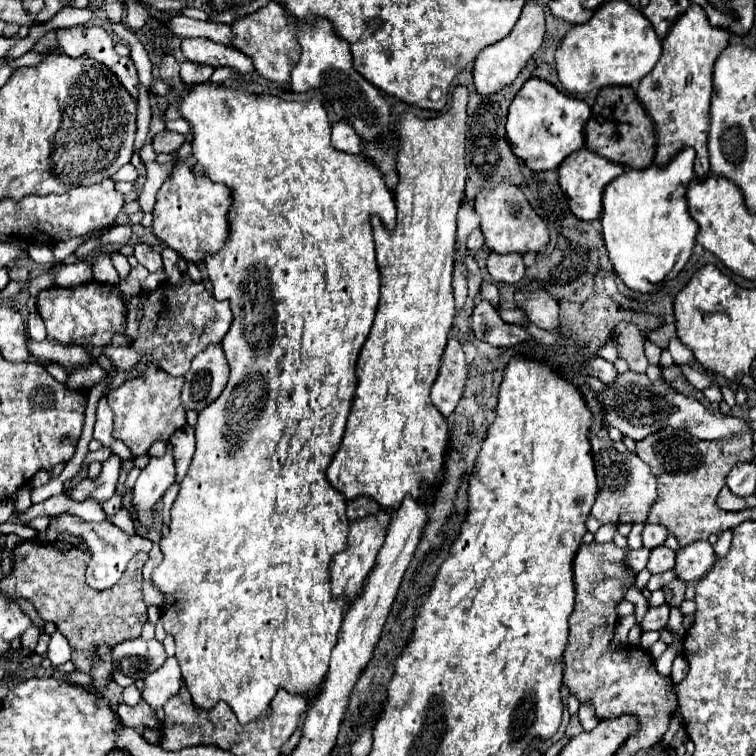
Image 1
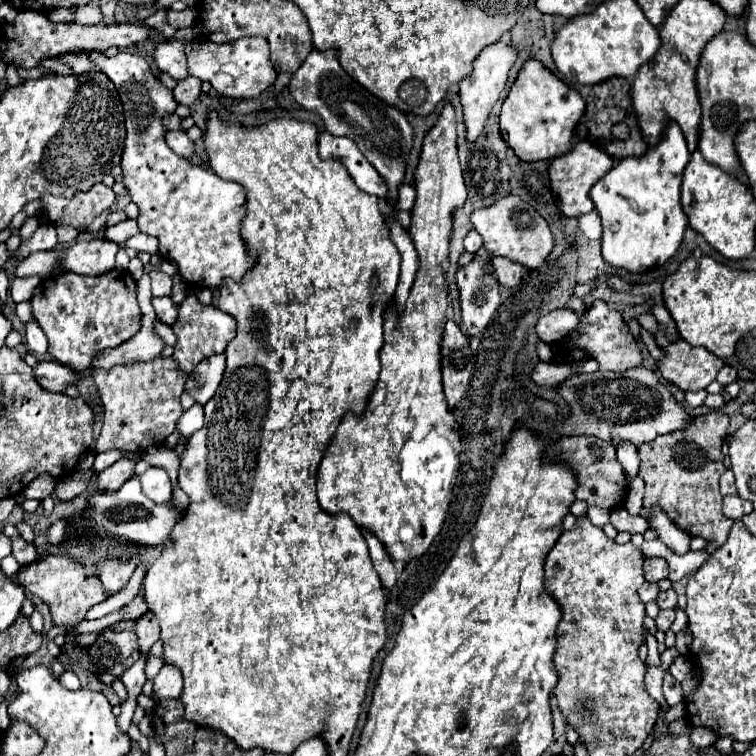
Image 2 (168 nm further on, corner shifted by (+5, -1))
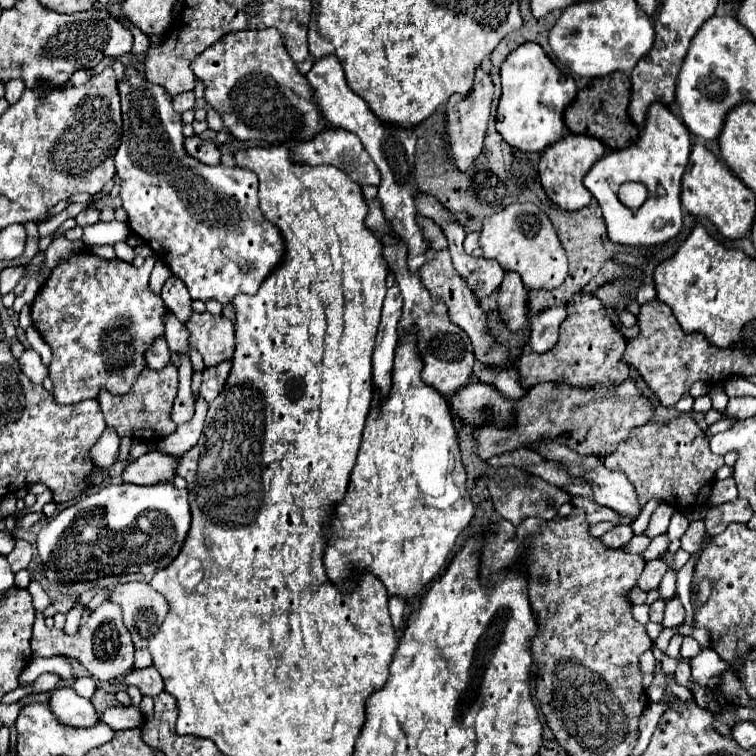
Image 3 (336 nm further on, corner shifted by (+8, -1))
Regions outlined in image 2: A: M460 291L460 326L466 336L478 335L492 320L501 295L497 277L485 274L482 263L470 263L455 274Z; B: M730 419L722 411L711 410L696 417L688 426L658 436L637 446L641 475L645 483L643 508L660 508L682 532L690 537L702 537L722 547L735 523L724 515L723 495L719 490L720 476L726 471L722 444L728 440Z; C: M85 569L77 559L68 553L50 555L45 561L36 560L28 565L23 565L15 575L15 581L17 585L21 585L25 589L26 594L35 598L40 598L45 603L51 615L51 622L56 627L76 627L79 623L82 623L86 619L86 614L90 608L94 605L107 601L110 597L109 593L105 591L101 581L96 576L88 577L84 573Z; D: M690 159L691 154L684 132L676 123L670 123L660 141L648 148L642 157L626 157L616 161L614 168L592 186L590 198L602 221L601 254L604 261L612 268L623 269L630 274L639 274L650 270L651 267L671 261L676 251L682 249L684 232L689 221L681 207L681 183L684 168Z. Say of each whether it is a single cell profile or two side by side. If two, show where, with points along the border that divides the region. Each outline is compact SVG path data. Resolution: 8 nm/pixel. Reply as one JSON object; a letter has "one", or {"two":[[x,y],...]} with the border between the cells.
{"A":"one","B":"one","C":"one","D":"one"}

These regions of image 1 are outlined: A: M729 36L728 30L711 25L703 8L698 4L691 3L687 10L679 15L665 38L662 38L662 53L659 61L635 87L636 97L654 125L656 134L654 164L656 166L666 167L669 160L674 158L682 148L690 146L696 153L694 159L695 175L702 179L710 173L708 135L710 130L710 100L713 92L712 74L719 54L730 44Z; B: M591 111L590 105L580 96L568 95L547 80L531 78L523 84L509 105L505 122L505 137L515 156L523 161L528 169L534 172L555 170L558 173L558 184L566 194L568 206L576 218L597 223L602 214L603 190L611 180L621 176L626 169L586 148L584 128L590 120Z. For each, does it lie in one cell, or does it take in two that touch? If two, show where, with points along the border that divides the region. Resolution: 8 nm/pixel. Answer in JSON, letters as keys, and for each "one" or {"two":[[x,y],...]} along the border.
{"A":"one","B":{"two":[[584,146],[573,151],[556,170]]}}

